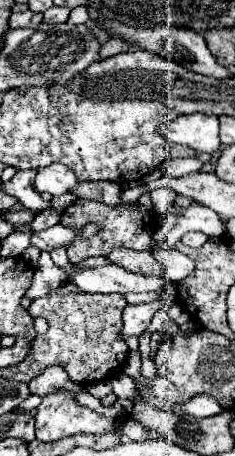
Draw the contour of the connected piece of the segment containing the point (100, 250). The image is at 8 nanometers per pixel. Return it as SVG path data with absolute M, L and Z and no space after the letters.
M76 200L62 212L62 226L72 230L82 230L88 224L96 224L100 230L90 238L77 237L67 248L67 255L72 264L84 262L90 256L106 256L112 248L132 248L132 250L152 250L154 248L154 226L156 220L152 212L148 214L148 208L142 204L134 206L108 206L104 202L92 202L92 200Z

